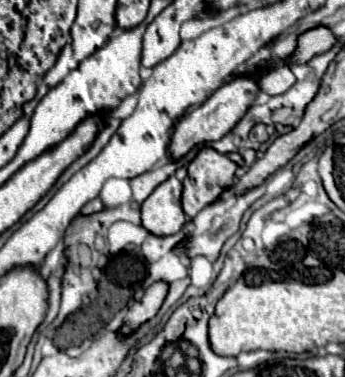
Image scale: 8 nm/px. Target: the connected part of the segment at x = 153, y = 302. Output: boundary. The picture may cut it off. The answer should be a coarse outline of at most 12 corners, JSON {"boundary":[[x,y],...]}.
{"boundary":[[158,281],[130,305],[118,333],[132,335],[162,307],[168,285]]}

